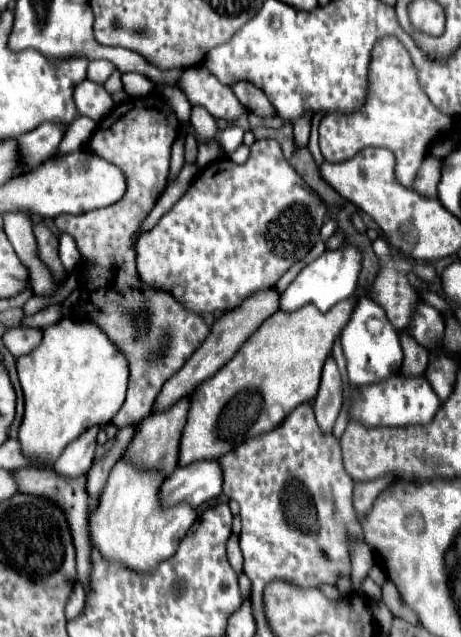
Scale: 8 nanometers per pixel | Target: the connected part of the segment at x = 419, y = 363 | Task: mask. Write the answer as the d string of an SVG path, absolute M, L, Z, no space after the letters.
M400 337L402 349L404 349L404 375L422 375L428 365L428 349L412 341L412 337Z

